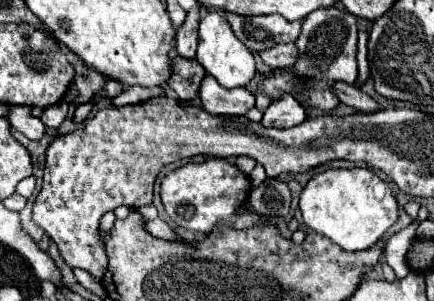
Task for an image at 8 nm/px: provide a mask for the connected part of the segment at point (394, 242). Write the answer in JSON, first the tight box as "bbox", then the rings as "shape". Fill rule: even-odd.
{"bbox":[385,227,415,277],"shape":[[[407,227],[393,237],[389,237],[385,245],[385,261],[387,265],[395,271],[397,277],[409,275],[409,265],[407,265],[407,251],[411,247],[411,239],[415,235],[407,235]]]}

